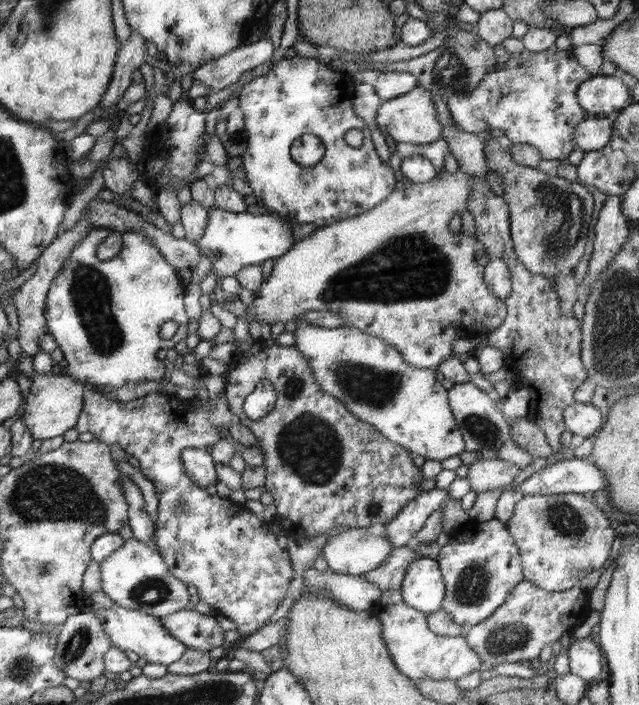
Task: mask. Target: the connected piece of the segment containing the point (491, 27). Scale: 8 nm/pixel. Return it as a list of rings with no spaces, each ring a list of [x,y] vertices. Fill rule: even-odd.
[[[501,8],[490,9],[480,15],[475,31],[482,40],[495,47],[511,36],[513,20]]]

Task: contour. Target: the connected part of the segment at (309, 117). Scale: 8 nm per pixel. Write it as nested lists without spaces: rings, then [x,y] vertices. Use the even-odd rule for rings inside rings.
[[[295,54],[292,58],[284,57],[280,62],[274,62],[274,67],[267,74],[262,76],[257,76],[250,82],[242,87],[242,90],[236,94],[239,100],[239,108],[244,115],[244,128],[242,130],[242,138],[246,141],[246,152],[242,154],[242,167],[246,170],[246,181],[250,184],[253,190],[253,194],[260,198],[264,204],[264,208],[269,212],[276,212],[282,216],[282,218],[287,218],[290,222],[296,222],[300,224],[315,224],[316,227],[324,227],[350,217],[357,215],[363,215],[364,212],[371,211],[372,208],[379,207],[384,200],[387,200],[387,196],[394,192],[394,184],[398,184],[398,179],[400,176],[394,176],[394,170],[390,166],[384,164],[384,160],[380,160],[380,156],[376,153],[374,144],[370,138],[371,128],[366,124],[363,118],[360,118],[356,113],[354,108],[352,108],[352,92],[354,92],[354,82],[353,78],[344,78],[340,71],[333,69],[331,66],[326,64],[326,62],[317,60],[311,57],[302,57]],[[352,128],[358,128],[364,133],[364,141],[360,148],[352,148],[344,142],[344,134]],[[312,134],[320,138],[324,144],[325,154],[324,158],[314,164],[314,166],[302,166],[295,162],[290,155],[290,147],[292,147],[292,142],[298,139],[301,135]]]

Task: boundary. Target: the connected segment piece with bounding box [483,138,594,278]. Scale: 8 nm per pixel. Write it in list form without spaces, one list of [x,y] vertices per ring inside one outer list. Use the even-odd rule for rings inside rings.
[[[498,139],[485,140],[484,155],[487,168],[502,175],[502,198],[507,202],[511,218],[511,239],[516,256],[536,275],[556,277],[557,274],[574,274],[574,266],[584,256],[584,244],[588,242],[588,230],[594,214],[594,200],[586,186],[568,182],[554,173],[546,174],[538,168],[515,162],[510,147],[498,144]]]

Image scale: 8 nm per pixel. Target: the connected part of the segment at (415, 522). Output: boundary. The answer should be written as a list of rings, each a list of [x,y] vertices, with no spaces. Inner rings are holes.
[[[437,487],[421,491],[394,519],[385,524],[387,539],[396,547],[409,546],[427,518],[444,505],[447,496],[446,489]]]

